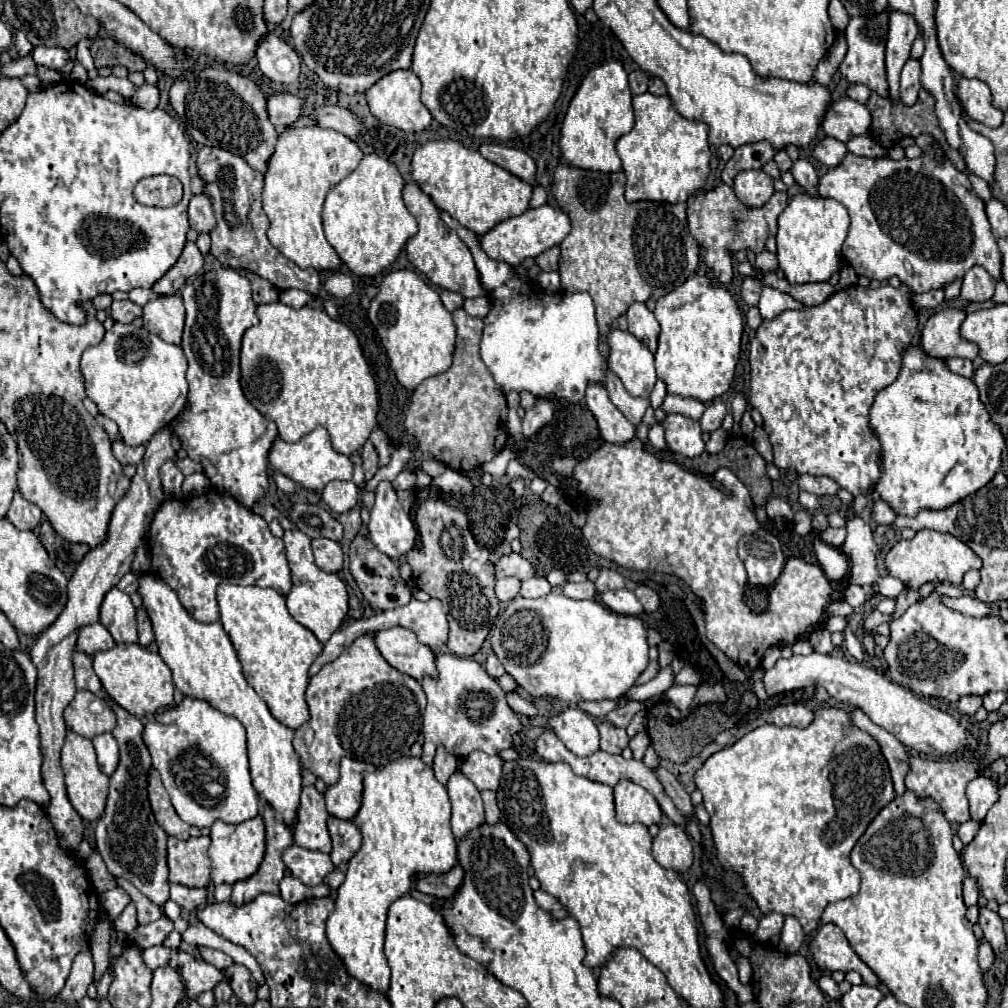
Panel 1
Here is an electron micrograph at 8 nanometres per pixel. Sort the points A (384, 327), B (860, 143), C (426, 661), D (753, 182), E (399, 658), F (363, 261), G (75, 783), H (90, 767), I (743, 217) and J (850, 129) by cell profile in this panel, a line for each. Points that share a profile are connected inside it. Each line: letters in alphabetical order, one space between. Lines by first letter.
A
B
C E
D
F
G H
I
J

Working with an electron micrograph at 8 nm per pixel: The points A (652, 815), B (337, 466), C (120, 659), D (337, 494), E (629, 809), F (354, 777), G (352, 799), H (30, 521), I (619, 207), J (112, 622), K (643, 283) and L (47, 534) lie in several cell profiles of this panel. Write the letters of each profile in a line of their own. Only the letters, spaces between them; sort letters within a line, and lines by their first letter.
A E
B
C
D
F G
H
I K
J
L

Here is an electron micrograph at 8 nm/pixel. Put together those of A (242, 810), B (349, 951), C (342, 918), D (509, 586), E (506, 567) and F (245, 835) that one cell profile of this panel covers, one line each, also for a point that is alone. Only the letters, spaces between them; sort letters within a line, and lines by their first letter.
A
B C
D
E
F

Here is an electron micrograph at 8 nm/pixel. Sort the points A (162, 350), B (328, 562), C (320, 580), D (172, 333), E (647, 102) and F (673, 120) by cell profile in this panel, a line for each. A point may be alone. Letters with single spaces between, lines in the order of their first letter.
A
B
C
D
E F

